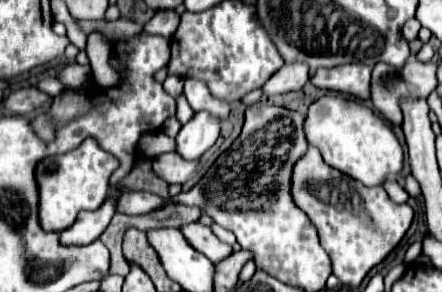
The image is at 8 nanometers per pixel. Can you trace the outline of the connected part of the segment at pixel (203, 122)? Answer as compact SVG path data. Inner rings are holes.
M209 112L195 114L177 134L177 152L187 160L197 160L207 152L219 138L221 120Z

